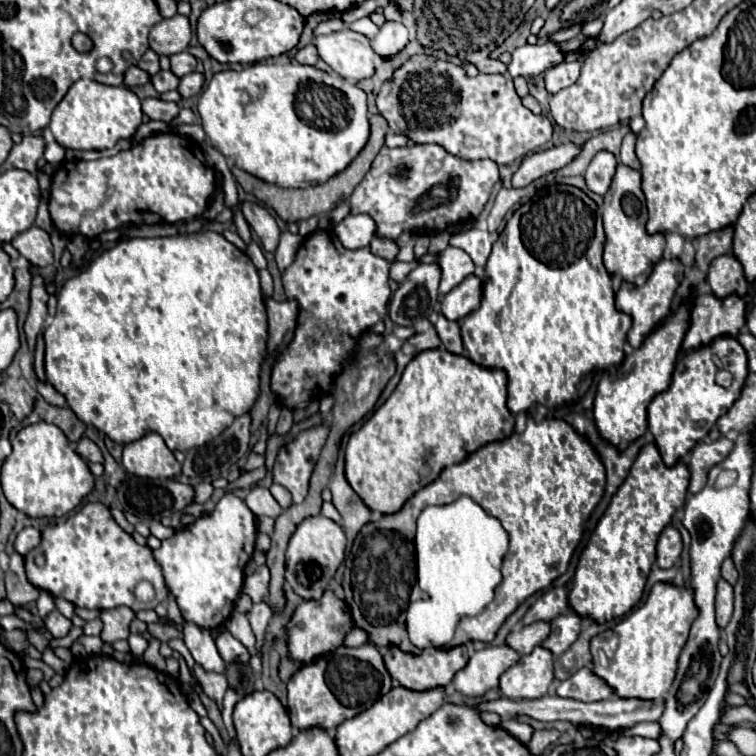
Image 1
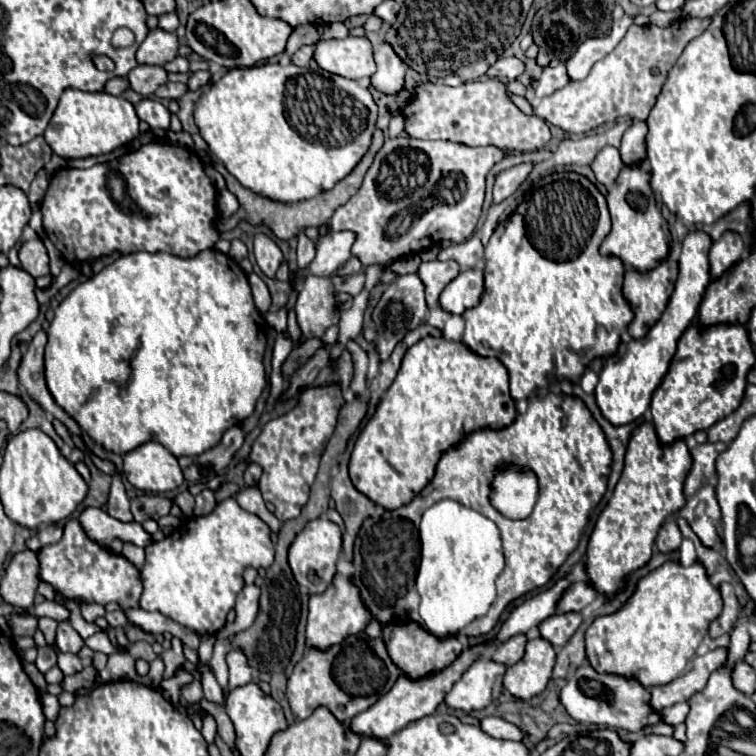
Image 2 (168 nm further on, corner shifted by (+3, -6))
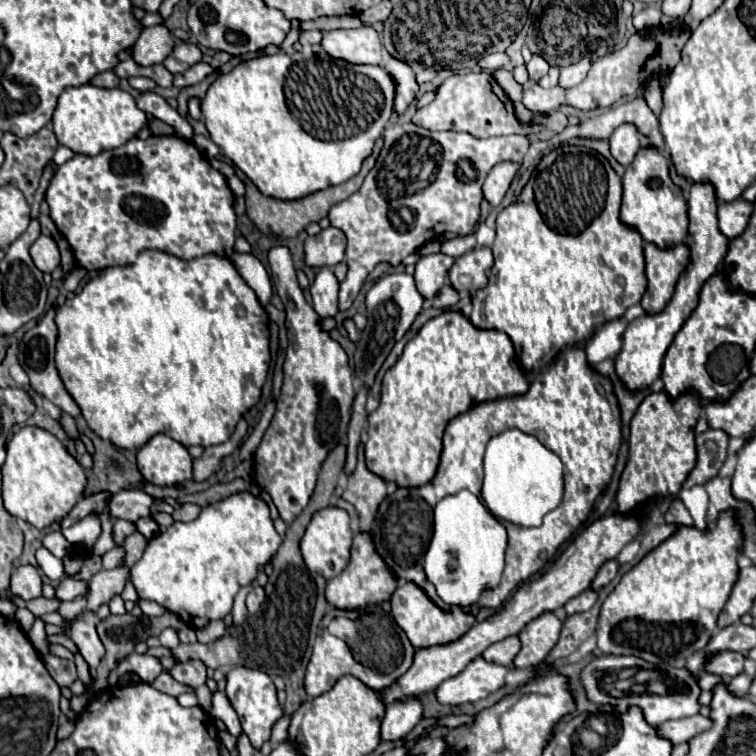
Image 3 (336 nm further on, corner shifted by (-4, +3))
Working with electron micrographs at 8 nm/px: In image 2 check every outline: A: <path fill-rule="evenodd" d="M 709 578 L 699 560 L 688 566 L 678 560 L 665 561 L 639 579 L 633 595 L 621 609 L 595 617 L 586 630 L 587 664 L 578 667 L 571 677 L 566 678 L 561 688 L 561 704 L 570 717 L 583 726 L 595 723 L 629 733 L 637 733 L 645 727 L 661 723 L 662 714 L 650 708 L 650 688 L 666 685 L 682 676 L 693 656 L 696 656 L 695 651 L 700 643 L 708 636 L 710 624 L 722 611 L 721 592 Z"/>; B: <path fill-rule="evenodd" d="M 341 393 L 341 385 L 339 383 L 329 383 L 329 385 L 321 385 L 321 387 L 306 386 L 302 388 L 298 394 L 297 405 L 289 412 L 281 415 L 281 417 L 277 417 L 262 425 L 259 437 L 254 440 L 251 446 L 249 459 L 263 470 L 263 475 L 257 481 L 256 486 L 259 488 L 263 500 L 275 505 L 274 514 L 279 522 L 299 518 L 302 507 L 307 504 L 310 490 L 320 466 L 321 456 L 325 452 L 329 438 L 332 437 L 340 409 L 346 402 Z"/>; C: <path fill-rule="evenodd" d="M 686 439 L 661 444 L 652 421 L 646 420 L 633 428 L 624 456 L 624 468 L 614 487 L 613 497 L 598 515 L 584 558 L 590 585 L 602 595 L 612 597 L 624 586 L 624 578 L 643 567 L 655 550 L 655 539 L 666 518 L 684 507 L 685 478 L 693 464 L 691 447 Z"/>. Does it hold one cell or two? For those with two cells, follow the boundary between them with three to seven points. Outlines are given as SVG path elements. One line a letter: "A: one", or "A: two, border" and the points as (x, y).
A: two, border (586, 664), (591, 665), (598, 672), (616, 673), (636, 679), (649, 688)
B: one
C: one

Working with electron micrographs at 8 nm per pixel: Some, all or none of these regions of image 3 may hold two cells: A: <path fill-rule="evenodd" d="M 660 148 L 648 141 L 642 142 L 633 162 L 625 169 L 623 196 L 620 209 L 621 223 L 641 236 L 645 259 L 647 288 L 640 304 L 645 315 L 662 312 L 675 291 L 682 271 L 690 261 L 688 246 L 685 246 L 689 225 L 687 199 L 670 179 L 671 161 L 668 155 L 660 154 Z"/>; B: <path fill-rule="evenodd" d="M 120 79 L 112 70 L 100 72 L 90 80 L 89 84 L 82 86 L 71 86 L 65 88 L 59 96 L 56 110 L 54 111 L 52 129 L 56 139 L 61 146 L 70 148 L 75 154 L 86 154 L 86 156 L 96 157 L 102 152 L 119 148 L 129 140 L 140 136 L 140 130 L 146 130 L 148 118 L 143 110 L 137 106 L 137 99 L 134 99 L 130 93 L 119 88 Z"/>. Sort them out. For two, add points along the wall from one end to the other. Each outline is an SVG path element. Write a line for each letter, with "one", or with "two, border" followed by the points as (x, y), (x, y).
A: two, border (644, 242), (653, 243), (660, 249), (684, 243)
B: two, border (89, 83), (99, 87), (118, 88)

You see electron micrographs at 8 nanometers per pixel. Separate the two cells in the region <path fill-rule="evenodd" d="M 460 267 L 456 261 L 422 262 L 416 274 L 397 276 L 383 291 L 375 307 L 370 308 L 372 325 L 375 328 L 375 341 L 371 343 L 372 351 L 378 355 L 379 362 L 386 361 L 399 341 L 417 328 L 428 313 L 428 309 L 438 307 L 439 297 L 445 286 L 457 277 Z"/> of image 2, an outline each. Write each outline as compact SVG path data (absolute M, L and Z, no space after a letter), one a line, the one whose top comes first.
M434 261L422 262L417 271L421 282L425 285L425 300L428 309L438 307L439 297L445 286L457 277L460 267L456 261Z
M407 274L397 276L383 291L375 307L370 308L372 325L375 328L375 341L371 343L372 351L378 355L379 362L386 361L399 341L417 328L428 313L425 300L425 285L417 274Z

